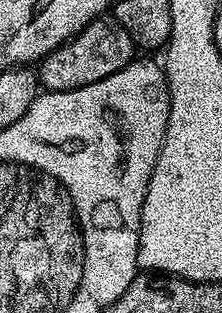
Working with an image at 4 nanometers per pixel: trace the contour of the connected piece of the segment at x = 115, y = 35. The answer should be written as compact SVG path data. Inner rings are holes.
M103 16L92 20L63 46L57 46L47 58L42 59L36 73L43 91L68 92L96 84L96 80L104 80L104 76L112 76L112 72L120 72L120 68L135 61L135 58L136 47L132 36L120 28L113 16Z

